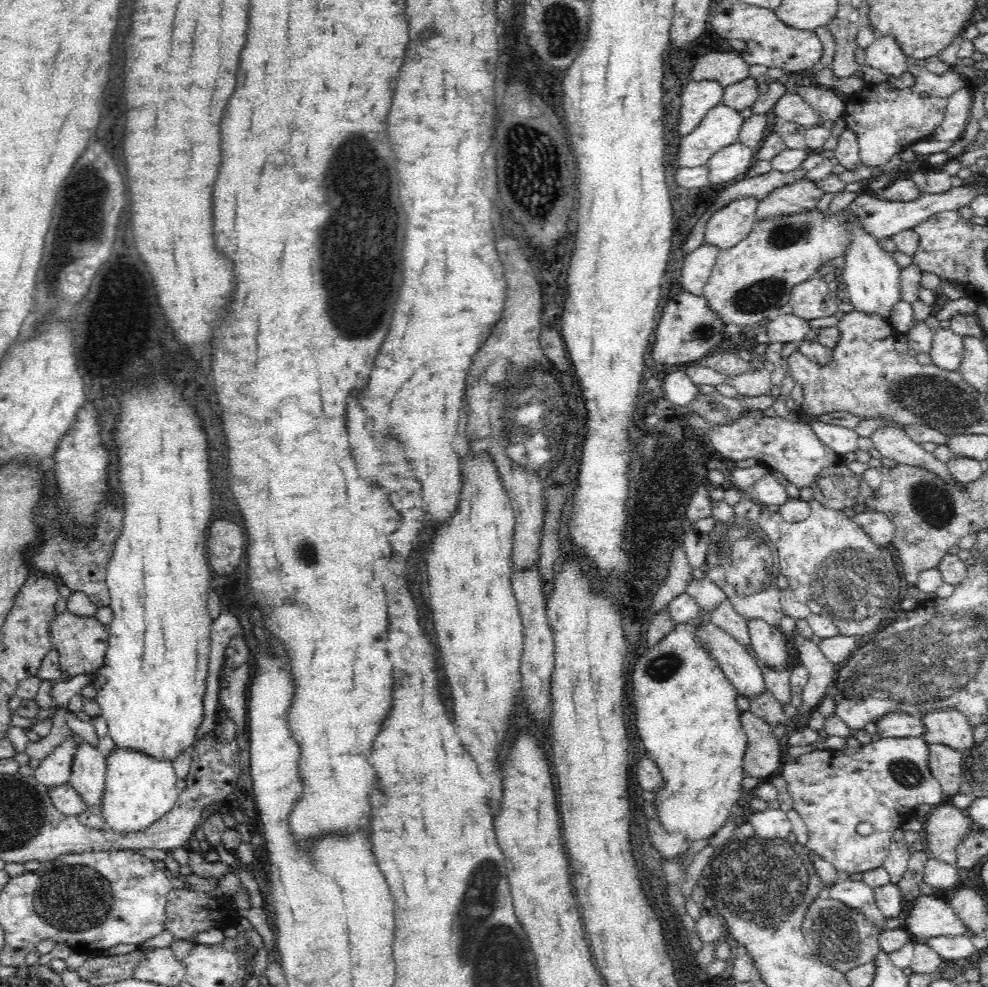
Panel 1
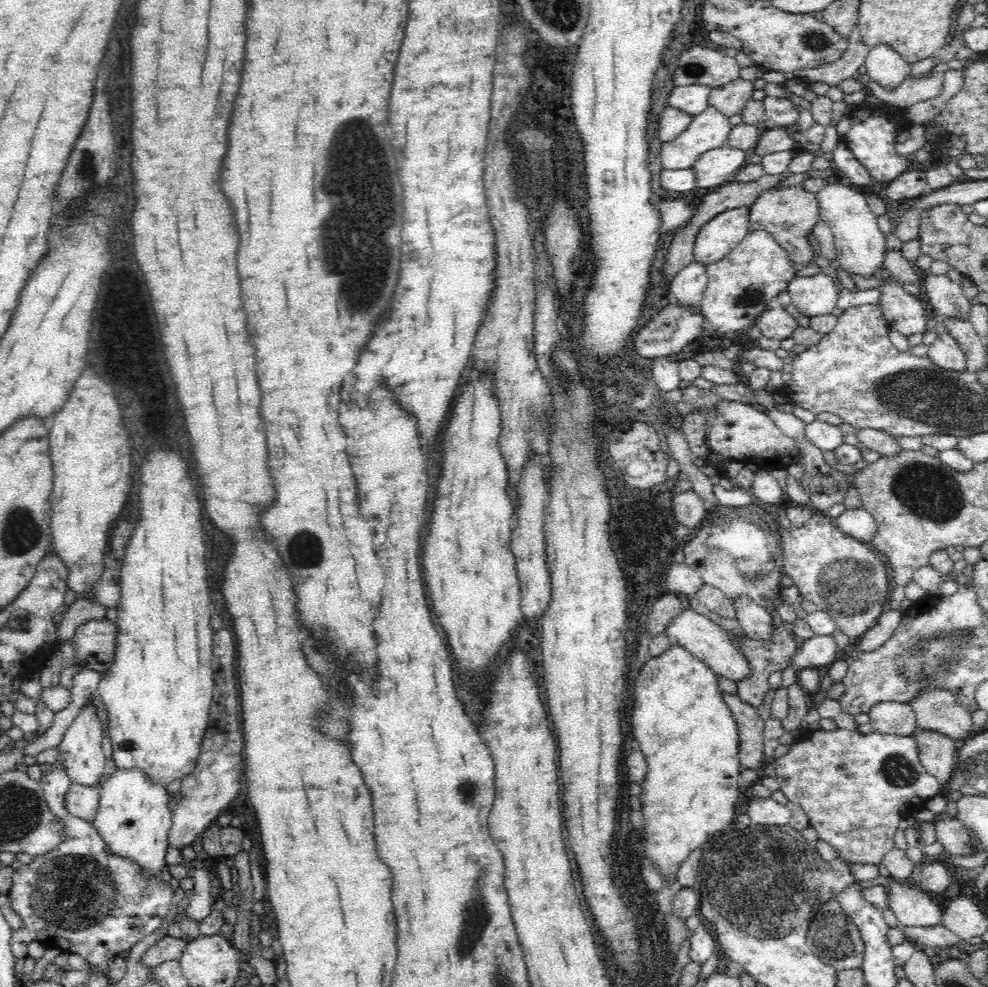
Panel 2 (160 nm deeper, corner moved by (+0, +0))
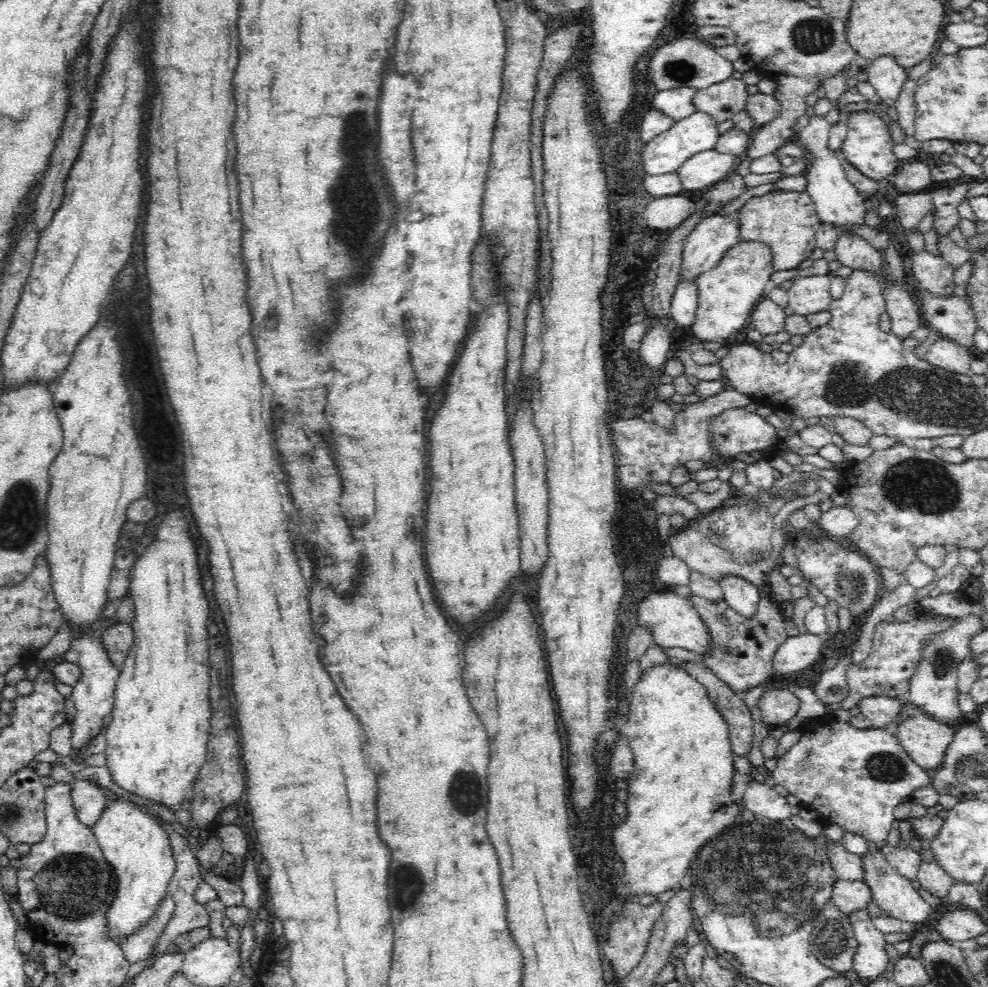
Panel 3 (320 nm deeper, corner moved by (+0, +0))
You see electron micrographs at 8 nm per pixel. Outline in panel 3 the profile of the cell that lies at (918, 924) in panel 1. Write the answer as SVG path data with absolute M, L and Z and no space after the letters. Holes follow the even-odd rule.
M875 850L875 853L866 851L861 857L864 867L863 881L870 887L872 899L881 908L882 914L914 925L924 922L930 916L930 905L912 887L912 881L898 874L884 856L881 856L880 850Z

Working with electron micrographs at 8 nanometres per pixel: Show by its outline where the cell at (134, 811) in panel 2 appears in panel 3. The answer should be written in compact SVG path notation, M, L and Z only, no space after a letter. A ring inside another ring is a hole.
M121 797L119 801L106 803L100 819L92 826L99 847L118 878L116 900L106 917L110 935L120 933L122 942L136 929L144 928L150 917L154 918L154 911L166 896L167 886L176 870L168 833L156 818L130 802Z

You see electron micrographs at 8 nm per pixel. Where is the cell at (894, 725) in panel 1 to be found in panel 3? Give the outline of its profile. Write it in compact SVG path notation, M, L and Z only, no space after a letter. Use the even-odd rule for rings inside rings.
M887 696L866 697L858 702L857 708L877 729L895 728L896 718L902 708L902 701Z

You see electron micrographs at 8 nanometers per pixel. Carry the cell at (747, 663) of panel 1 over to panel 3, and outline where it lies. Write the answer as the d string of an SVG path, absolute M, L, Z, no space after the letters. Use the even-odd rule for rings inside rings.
M674 590L652 592L636 606L636 624L651 630L655 644L664 648L684 648L701 654L712 652L712 635L704 620L691 606L688 599L674 593Z

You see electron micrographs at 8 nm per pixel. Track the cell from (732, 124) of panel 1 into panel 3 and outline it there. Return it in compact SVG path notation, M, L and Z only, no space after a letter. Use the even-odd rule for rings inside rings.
M694 111L689 118L676 121L670 130L666 130L642 148L642 168L649 175L670 174L676 172L694 154L712 150L719 141L718 124L710 114Z

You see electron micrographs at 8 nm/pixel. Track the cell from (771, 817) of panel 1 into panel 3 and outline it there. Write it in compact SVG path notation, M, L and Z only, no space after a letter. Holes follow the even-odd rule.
M755 779L747 784L742 799L745 808L754 812L757 818L780 821L792 816L786 797L778 795L773 786Z

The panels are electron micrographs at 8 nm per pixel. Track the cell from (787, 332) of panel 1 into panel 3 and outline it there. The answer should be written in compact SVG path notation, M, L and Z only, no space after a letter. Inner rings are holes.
M765 297L752 311L749 327L756 328L762 335L776 334L785 329L786 317L779 304Z

